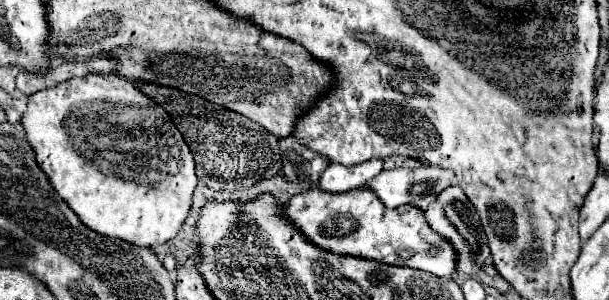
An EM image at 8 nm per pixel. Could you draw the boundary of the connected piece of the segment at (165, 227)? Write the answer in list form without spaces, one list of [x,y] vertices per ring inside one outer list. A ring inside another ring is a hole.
[[[89,74],[35,92],[29,96],[21,126],[41,170],[85,226],[141,248],[153,248],[177,236],[189,214],[193,190],[197,186],[193,154],[181,132],[173,126],[169,114],[129,80],[115,74]],[[107,110],[115,110],[115,118],[109,120],[109,114],[105,118]]]

